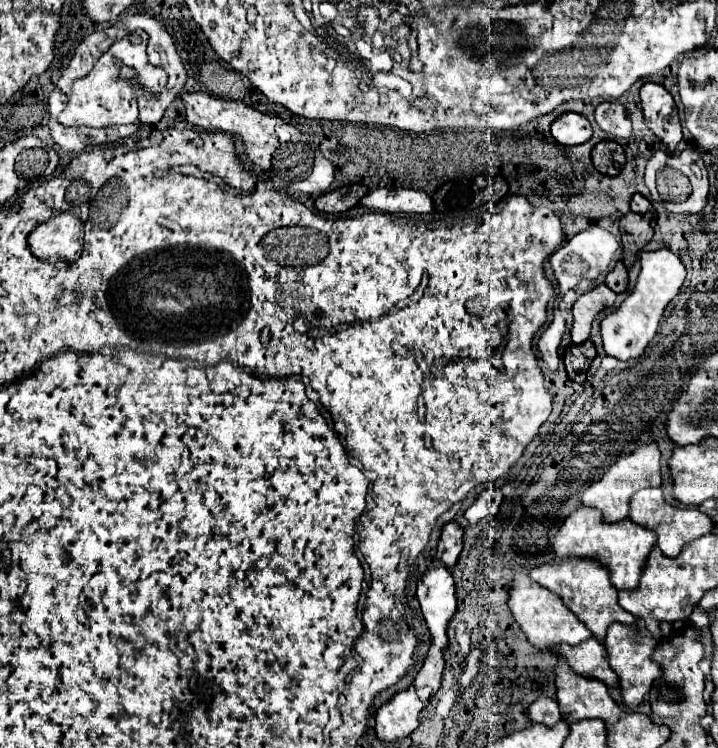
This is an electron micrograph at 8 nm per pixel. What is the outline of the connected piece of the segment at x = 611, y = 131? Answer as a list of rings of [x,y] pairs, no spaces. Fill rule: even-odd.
[[[600,103],[596,107],[596,123],[612,137],[630,137],[632,133],[632,121],[626,109],[612,103]]]

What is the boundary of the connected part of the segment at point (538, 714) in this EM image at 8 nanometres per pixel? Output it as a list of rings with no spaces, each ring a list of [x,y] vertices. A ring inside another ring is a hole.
[[[538,697],[530,709],[528,709],[528,717],[532,719],[532,723],[544,723],[544,725],[554,725],[560,719],[560,709],[558,709],[558,701],[554,697]]]

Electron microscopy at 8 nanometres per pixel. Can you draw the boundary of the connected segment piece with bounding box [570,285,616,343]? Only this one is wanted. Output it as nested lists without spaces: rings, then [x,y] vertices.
[[[598,285],[596,289],[578,297],[578,301],[572,307],[574,313],[574,323],[570,331],[572,343],[584,343],[590,337],[590,327],[596,315],[608,309],[610,305],[614,305],[614,301],[616,301],[616,293],[606,285]]]

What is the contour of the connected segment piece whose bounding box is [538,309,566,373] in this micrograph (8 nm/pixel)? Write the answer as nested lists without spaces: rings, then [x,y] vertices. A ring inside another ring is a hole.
[[[556,309],[556,315],[554,315],[554,321],[546,327],[546,331],[540,335],[538,339],[538,351],[542,355],[542,361],[546,363],[546,367],[550,371],[558,371],[558,365],[560,365],[560,355],[558,355],[558,349],[560,349],[560,341],[562,341],[562,335],[566,331],[566,321],[564,317],[560,315],[560,309]]]

